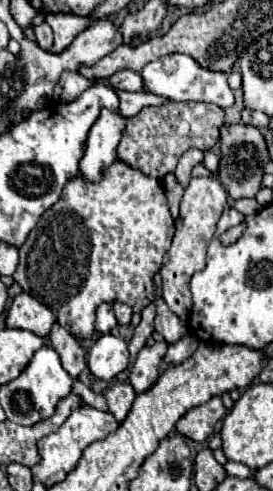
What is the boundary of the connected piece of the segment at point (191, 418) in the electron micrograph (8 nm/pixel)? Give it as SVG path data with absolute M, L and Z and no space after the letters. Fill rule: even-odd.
M214 396L210 402L188 410L184 418L178 420L176 430L194 442L206 442L208 436L216 430L216 424L224 418L224 414L226 408L220 396Z

